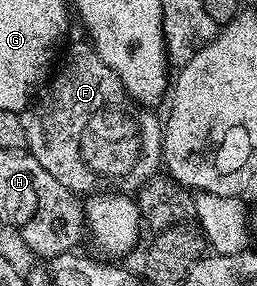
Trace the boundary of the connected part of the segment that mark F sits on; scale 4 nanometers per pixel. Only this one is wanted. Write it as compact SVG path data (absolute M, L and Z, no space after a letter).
M88 41L75 43L66 52L65 63L59 66L40 97L21 114L28 153L33 154L35 160L39 160L39 164L43 164L43 168L47 168L47 172L51 172L51 176L55 176L55 180L63 184L63 188L72 190L78 196L98 192L132 195L162 169L162 119L157 119L153 115L156 113L149 108L138 109L137 118L133 115L133 99L129 97L115 72L111 72L107 64L99 60Z

